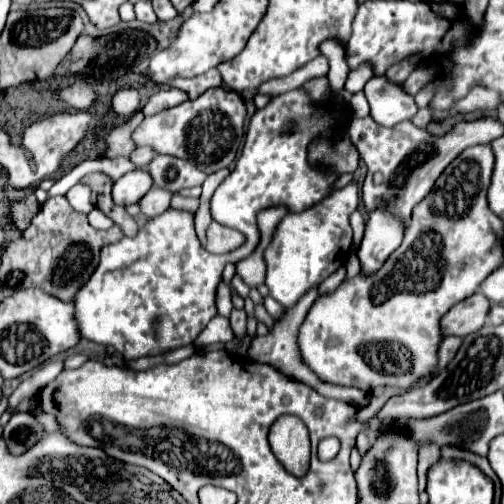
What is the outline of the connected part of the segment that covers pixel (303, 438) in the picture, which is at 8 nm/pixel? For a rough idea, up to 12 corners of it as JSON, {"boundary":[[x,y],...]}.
{"boundary":[[279,417],[269,430],[287,472],[309,472],[311,442],[300,418]]}

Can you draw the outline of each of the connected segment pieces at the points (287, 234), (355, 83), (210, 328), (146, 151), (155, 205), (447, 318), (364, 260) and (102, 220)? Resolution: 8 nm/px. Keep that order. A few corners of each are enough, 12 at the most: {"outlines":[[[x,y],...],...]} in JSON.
{"outlines":[[[351,182],[279,222],[265,284],[293,308],[351,250]],[[361,64],[349,72],[345,90],[355,94],[373,78],[373,68]],[[217,316],[197,336],[195,346],[233,340],[229,320]],[[141,146],[131,152],[139,168],[147,168],[157,152],[153,148]],[[151,188],[141,198],[145,216],[171,208],[171,192]],[[481,292],[441,318],[441,334],[465,338],[487,322],[491,302]],[[383,210],[369,214],[357,250],[361,276],[395,252],[401,222]],[[97,208],[89,212],[89,224],[93,228],[113,226],[101,210]]]}

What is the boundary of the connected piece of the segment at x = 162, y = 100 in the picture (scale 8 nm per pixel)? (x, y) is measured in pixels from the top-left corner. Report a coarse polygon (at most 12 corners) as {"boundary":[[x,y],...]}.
{"boundary":[[177,88],[159,90],[143,106],[145,116],[185,102]]}

